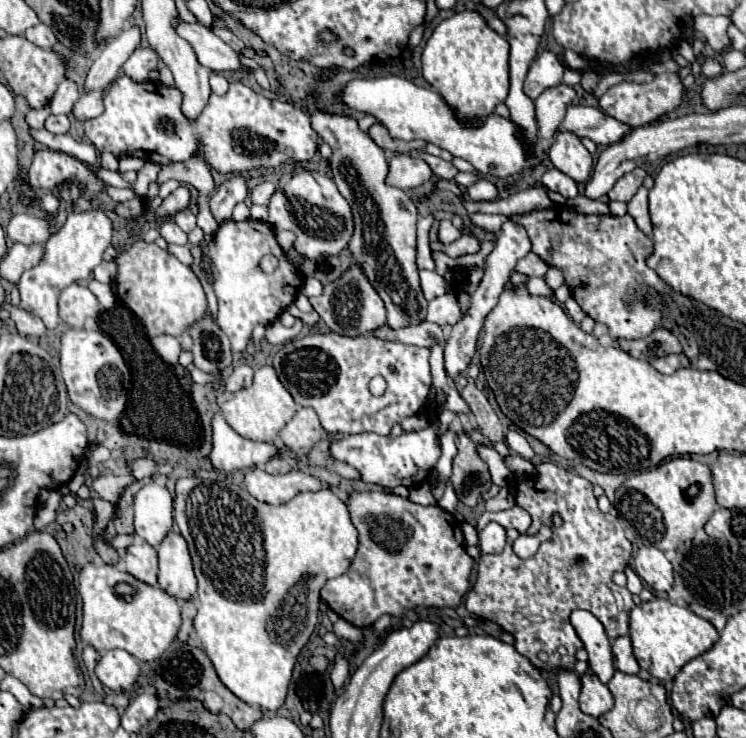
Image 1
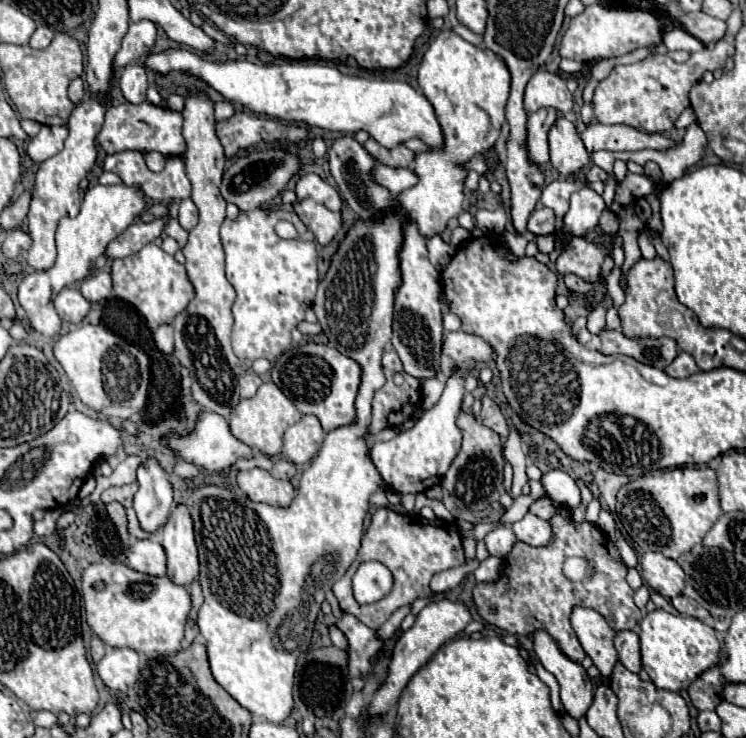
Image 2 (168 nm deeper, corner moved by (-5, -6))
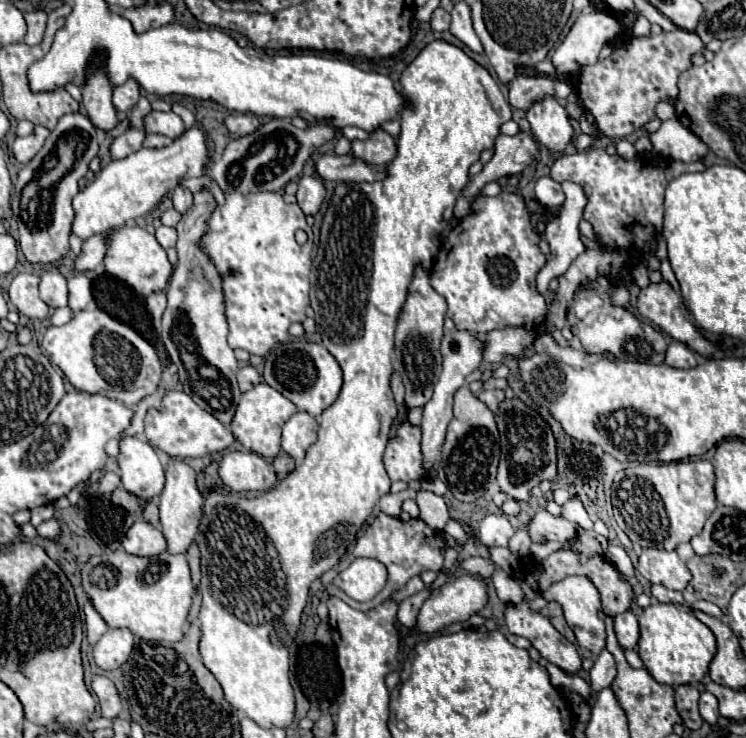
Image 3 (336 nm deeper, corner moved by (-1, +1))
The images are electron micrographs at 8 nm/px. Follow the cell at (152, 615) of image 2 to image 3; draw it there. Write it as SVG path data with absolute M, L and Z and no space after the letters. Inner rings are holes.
M119 549L91 557L81 571L81 579L95 611L99 611L111 629L127 627L143 641L175 643L183 637L187 611L195 593L185 555L163 551L157 557L135 557Z

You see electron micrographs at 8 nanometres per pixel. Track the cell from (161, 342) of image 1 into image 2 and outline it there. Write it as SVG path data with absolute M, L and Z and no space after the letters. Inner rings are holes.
M161 324L155 330L155 344L163 354L173 354L173 330L171 330L171 324Z

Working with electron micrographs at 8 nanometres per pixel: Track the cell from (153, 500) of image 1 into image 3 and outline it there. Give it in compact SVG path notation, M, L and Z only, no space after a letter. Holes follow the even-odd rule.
M123 437L119 451L121 483L139 499L153 501L165 485L165 471L155 449L139 437Z

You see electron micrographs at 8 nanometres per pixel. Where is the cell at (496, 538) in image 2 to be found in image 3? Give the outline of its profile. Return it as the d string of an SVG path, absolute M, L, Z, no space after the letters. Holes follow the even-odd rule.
M487 515L479 525L481 543L487 545L487 547L491 547L491 545L507 547L513 533L515 533L513 525L503 515Z

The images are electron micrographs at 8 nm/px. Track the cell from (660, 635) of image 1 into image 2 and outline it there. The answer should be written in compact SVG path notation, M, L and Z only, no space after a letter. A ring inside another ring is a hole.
M657 608L641 620L639 628L641 628L639 638L641 638L643 670L649 674L651 682L657 688L673 692L687 690L691 682L695 682L705 670L713 668L719 662L721 646L715 636L715 630L697 618L673 616Z

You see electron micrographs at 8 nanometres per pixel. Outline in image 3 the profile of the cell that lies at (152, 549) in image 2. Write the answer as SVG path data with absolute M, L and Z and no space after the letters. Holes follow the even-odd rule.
M137 519L131 525L131 529L127 531L127 535L123 537L123 549L131 555L151 557L151 555L163 553L167 549L167 545L165 545L165 537L159 529L145 523L143 519Z

